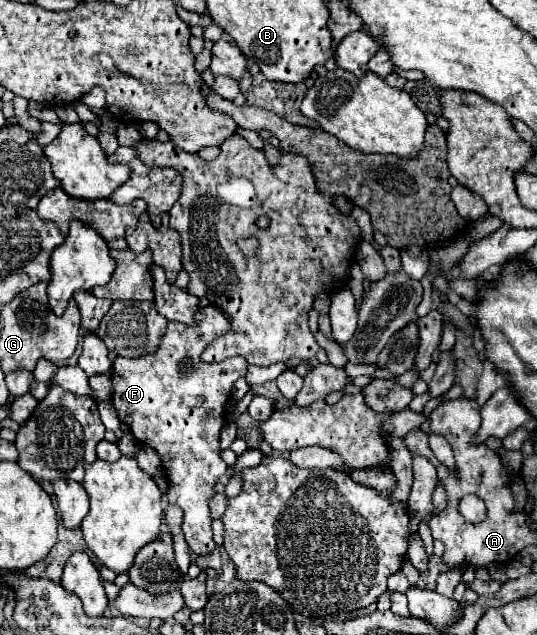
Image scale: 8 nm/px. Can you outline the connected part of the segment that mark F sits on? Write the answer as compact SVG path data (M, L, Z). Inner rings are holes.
M209 304L200 309L195 315L195 324L187 326L181 322L169 322L167 332L161 338L161 344L157 346L155 354L143 354L139 358L121 358L117 356L113 360L111 368L111 382L113 382L113 406L125 422L135 438L151 448L155 448L161 456L163 468L167 470L169 476L169 492L167 500L169 504L175 504L183 510L183 536L189 544L189 548L195 554L209 554L215 548L213 534L211 534L211 510L209 510L209 500L215 494L215 482L217 478L225 472L227 464L221 458L221 448L219 448L219 432L225 424L225 410L227 402L231 396L231 388L237 378L245 376L247 372L247 360L245 358L231 358L221 364L205 364L201 362L201 352L219 336L231 330L229 318L225 312L217 310L217 306Z

